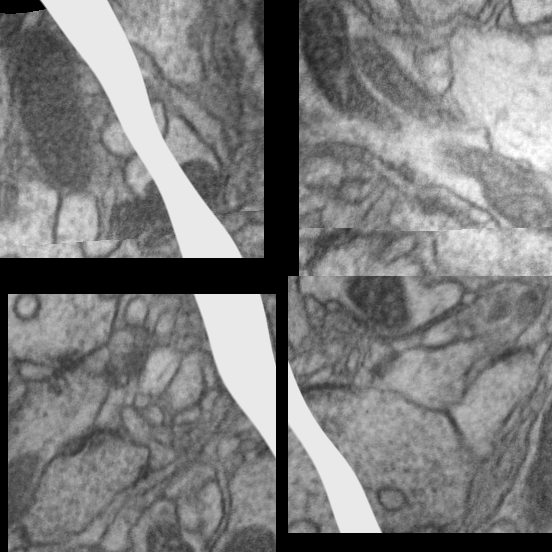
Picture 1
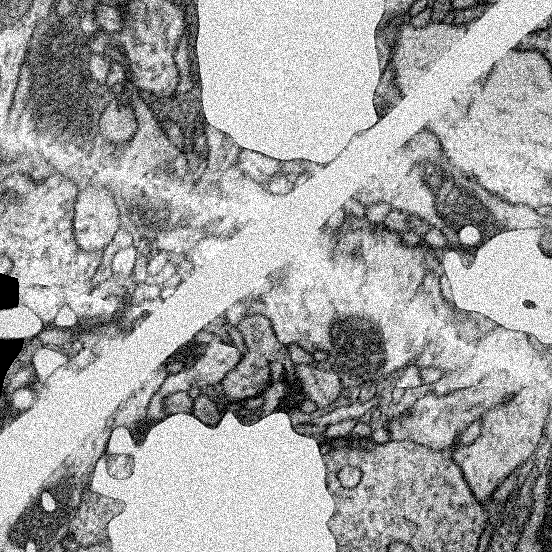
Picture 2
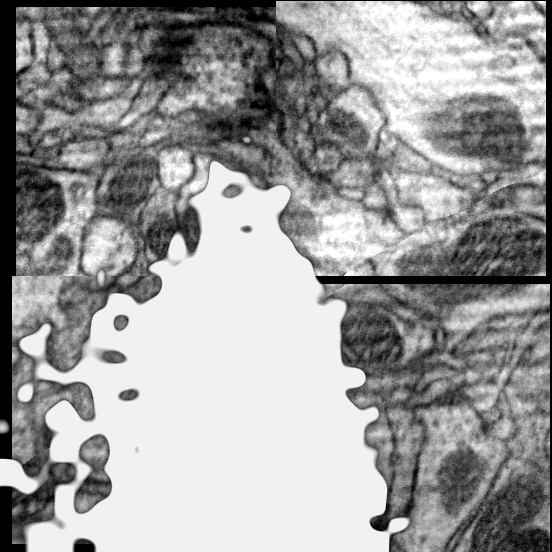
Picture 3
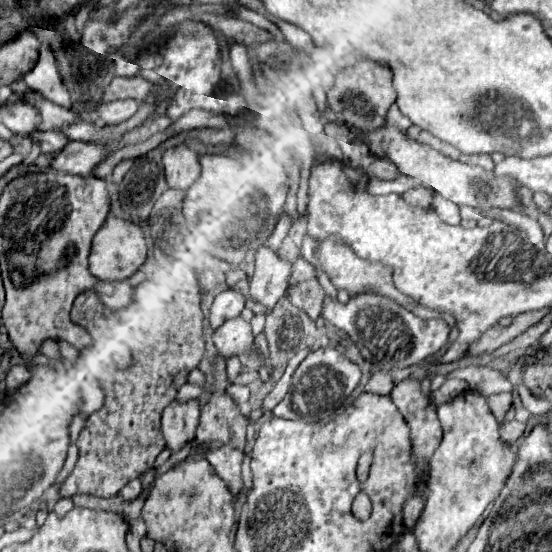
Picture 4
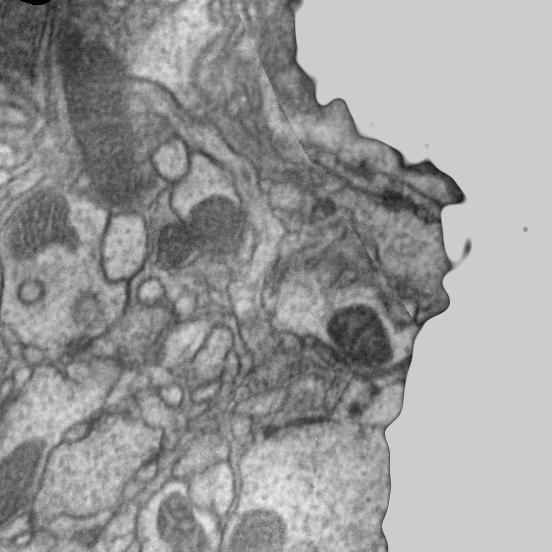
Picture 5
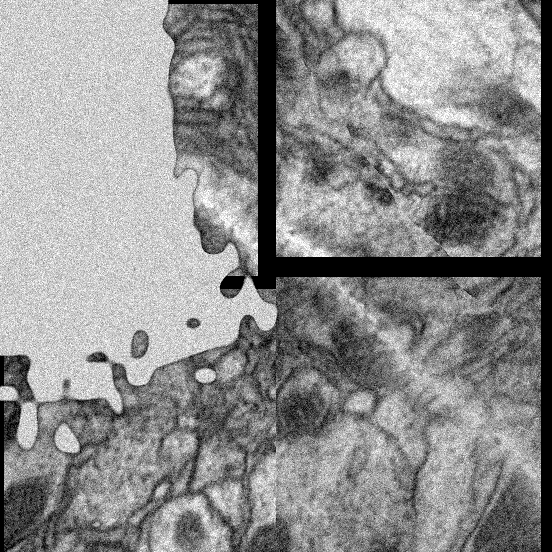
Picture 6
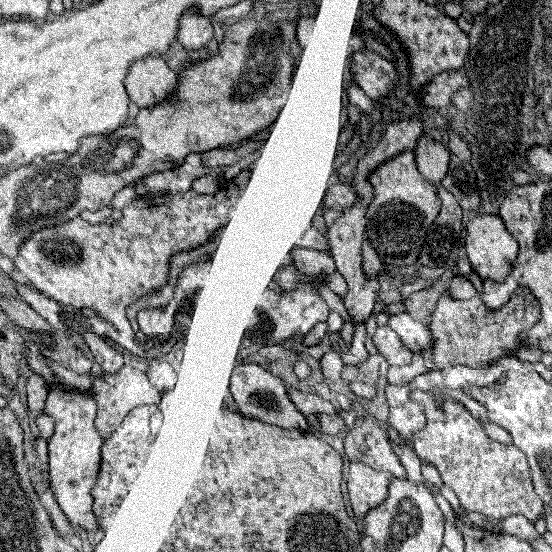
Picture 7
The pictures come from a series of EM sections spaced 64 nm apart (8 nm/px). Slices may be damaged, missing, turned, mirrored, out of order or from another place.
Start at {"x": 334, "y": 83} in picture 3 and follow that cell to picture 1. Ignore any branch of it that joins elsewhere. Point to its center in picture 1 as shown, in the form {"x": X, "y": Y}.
{"x": 387, "y": 3}

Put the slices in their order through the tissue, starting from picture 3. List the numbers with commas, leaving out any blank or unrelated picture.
3, 4, 6, 7, 5, 1, 2

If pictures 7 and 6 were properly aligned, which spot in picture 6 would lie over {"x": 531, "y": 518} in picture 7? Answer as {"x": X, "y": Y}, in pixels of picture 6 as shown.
{"x": 60, "y": 536}

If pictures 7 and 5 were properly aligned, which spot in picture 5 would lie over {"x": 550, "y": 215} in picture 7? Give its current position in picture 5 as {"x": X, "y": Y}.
{"x": 59, "y": 215}

